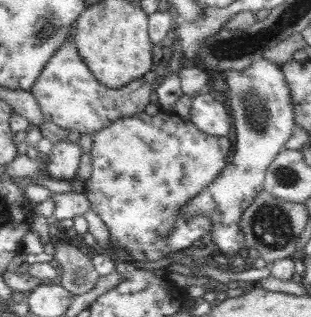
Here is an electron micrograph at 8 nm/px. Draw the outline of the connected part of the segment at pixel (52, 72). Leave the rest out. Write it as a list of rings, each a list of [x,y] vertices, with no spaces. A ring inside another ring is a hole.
[[[73,33],[44,65],[40,76],[29,91],[36,98],[46,122],[52,122],[60,128],[92,137],[95,132],[111,126],[112,122],[118,118],[144,112],[144,108],[155,98],[155,86],[156,84],[146,82],[144,77],[133,80],[120,88],[102,85],[80,58]]]

